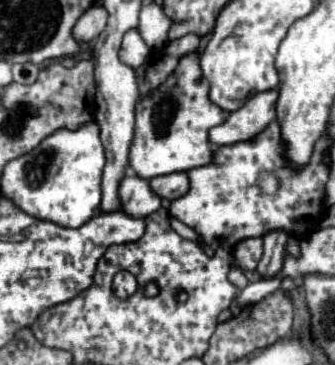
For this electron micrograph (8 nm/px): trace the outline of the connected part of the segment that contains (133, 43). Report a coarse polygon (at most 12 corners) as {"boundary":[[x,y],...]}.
{"boundary":[[138,30],[124,34],[120,60],[138,70],[146,62],[150,48]]}

